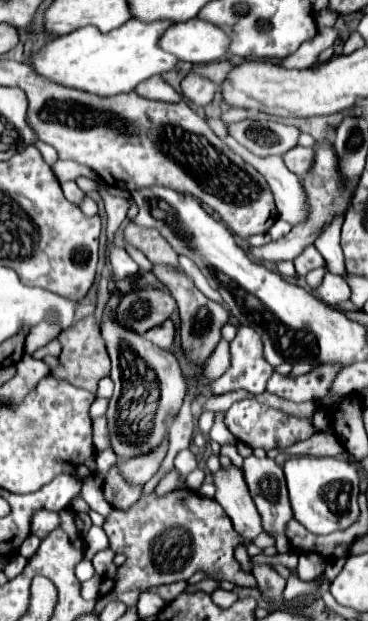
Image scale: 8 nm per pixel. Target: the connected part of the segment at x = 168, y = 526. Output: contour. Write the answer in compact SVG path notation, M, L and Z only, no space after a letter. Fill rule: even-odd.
M184 489L184 491L172 491L164 497L156 497L154 493L142 497L138 503L134 503L128 511L112 509L110 517L104 523L104 531L110 539L110 549L114 553L124 553L126 563L118 567L118 581L114 587L112 597L122 601L124 605L136 605L138 595L148 587L160 587L176 581L188 581L196 571L204 571L210 577L232 581L238 587L256 587L256 579L252 573L244 571L242 565L234 559L234 545L242 543L242 537L236 535L230 517L226 511L214 501L204 499L198 493Z

